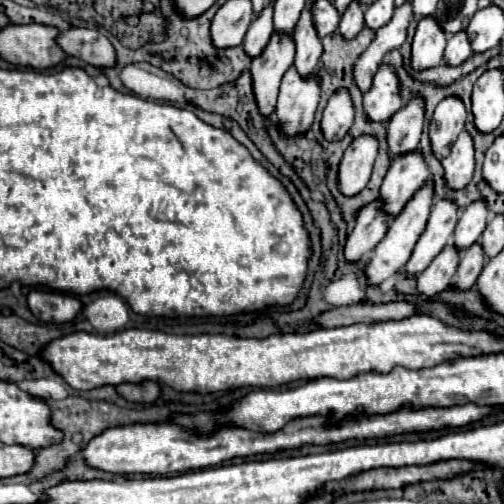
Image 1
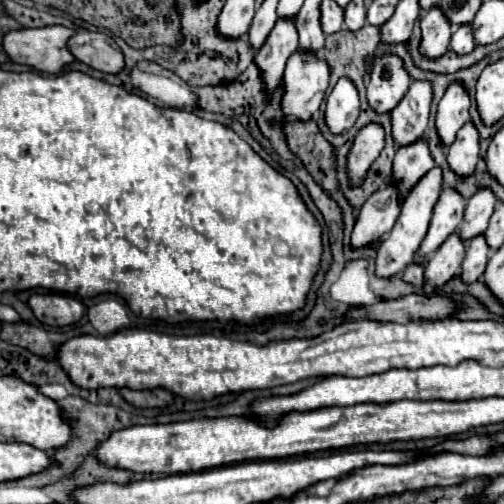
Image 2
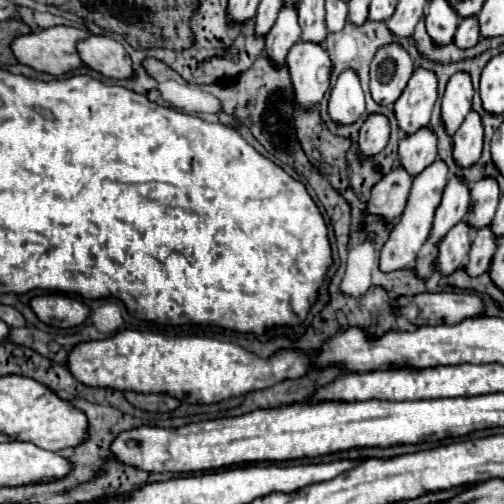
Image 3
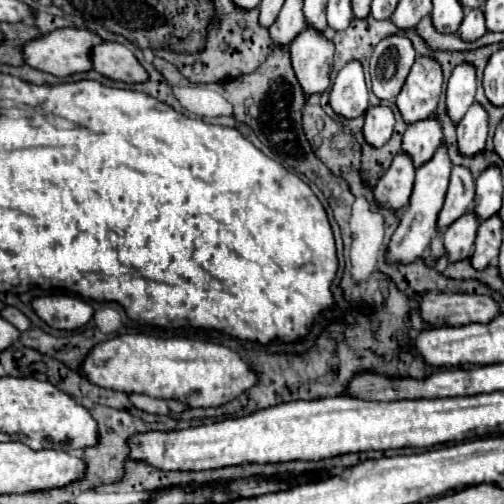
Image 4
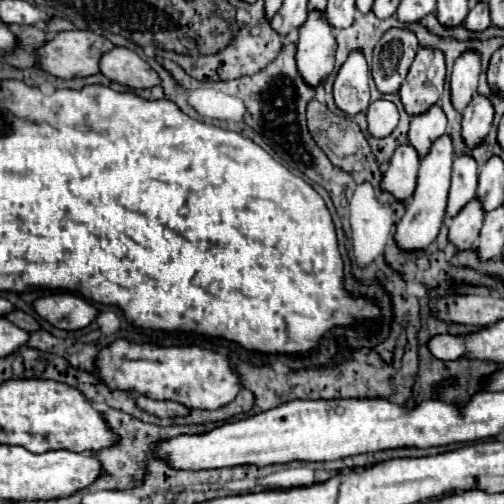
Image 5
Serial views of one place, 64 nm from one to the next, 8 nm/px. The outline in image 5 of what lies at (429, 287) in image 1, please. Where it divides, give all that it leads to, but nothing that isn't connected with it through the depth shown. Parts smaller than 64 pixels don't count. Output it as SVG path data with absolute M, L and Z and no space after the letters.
M474 198L454 218L448 220L450 242L454 242L458 250L474 248L478 242L482 222L484 222L484 208L482 202Z

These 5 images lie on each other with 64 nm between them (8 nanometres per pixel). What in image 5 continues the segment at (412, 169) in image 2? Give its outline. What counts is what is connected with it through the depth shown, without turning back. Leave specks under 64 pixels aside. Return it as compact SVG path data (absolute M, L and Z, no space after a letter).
M434 104L422 114L416 114L410 122L410 132L408 132L408 142L424 156L428 148L432 146L432 140L442 136L446 132L446 114L444 110Z

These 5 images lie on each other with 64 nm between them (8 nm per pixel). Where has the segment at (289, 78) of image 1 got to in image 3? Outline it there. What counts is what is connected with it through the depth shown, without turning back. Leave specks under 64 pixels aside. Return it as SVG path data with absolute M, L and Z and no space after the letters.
M298 40L286 56L292 84L296 88L296 108L318 104L330 86L332 62L322 44Z

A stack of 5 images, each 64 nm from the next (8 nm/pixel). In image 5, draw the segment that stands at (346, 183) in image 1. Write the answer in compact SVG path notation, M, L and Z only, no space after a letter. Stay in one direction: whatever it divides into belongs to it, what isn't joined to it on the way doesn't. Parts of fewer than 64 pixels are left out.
M374 100L368 106L368 128L372 136L388 136L398 124L398 108L390 100Z

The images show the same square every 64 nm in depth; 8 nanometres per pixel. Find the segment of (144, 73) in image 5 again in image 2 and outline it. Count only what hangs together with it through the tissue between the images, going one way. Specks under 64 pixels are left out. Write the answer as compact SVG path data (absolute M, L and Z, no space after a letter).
M78 32L68 40L70 52L84 64L106 74L120 74L124 70L124 54L120 46L102 32Z

